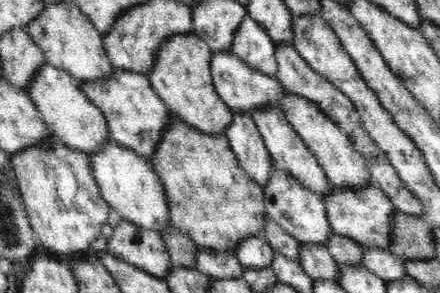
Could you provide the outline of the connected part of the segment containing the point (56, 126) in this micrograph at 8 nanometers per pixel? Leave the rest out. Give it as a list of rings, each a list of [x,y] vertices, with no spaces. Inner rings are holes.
[[[42,64],[40,70],[36,70],[30,86],[25,89],[30,93],[36,109],[40,111],[44,123],[55,136],[68,148],[92,154],[104,146],[110,137],[108,134],[108,123],[104,113],[92,104],[84,89],[80,89],[78,82],[74,80],[65,70],[56,68],[51,64]]]

